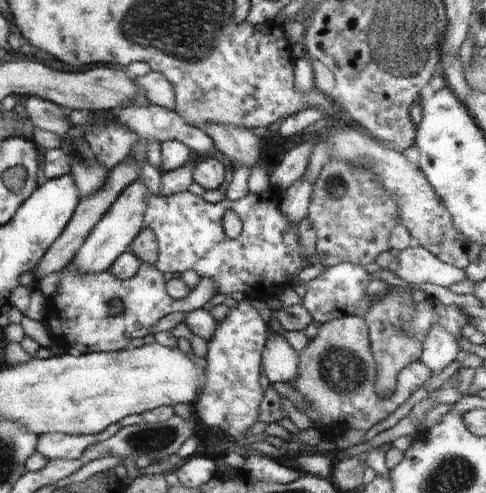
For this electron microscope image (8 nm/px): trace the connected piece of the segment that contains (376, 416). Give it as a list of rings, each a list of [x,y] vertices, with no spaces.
[[[348,315],[339,319],[322,323],[316,337],[299,353],[299,369],[296,380],[291,383],[297,388],[307,405],[300,411],[306,414],[318,427],[323,430],[338,429],[338,425],[344,424],[349,428],[368,429],[374,424],[384,420],[404,402],[408,402],[415,390],[424,387],[432,371],[420,360],[407,364],[398,376],[398,386],[389,395],[382,396],[377,393],[375,384],[377,381],[377,362],[371,351],[371,338],[366,321],[362,315]]]

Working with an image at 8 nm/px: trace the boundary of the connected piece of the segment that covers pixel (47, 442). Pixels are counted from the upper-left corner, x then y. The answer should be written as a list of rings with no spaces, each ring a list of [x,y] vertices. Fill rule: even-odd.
[[[44,433],[40,436],[37,451],[46,460],[80,459],[82,453],[91,445],[96,444],[96,433],[87,435],[67,435],[62,433]]]

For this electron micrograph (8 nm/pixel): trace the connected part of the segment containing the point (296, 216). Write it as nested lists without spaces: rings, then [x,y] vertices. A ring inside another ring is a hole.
[[[302,177],[281,194],[279,209],[295,226],[307,216],[312,191],[313,184]]]

